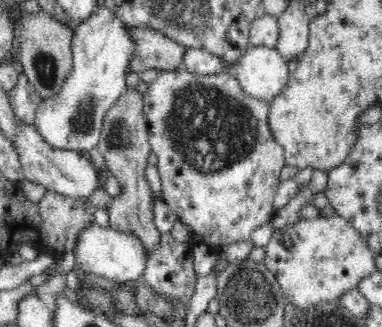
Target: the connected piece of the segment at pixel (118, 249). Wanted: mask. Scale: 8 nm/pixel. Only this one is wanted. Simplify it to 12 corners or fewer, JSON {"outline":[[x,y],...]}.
{"outline":[[95,222],[73,253],[81,275],[111,284],[142,280],[138,235]]}

